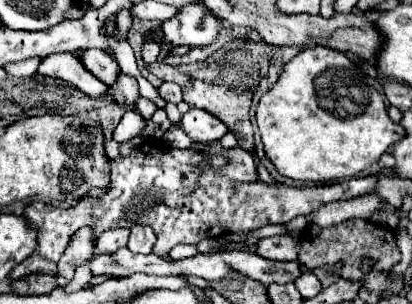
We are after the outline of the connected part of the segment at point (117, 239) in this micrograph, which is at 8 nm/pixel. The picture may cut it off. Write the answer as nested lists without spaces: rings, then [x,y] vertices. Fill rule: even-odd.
[[[108,229],[96,241],[96,255],[114,253],[116,249],[124,247],[128,243],[128,235],[130,235],[130,229]]]

